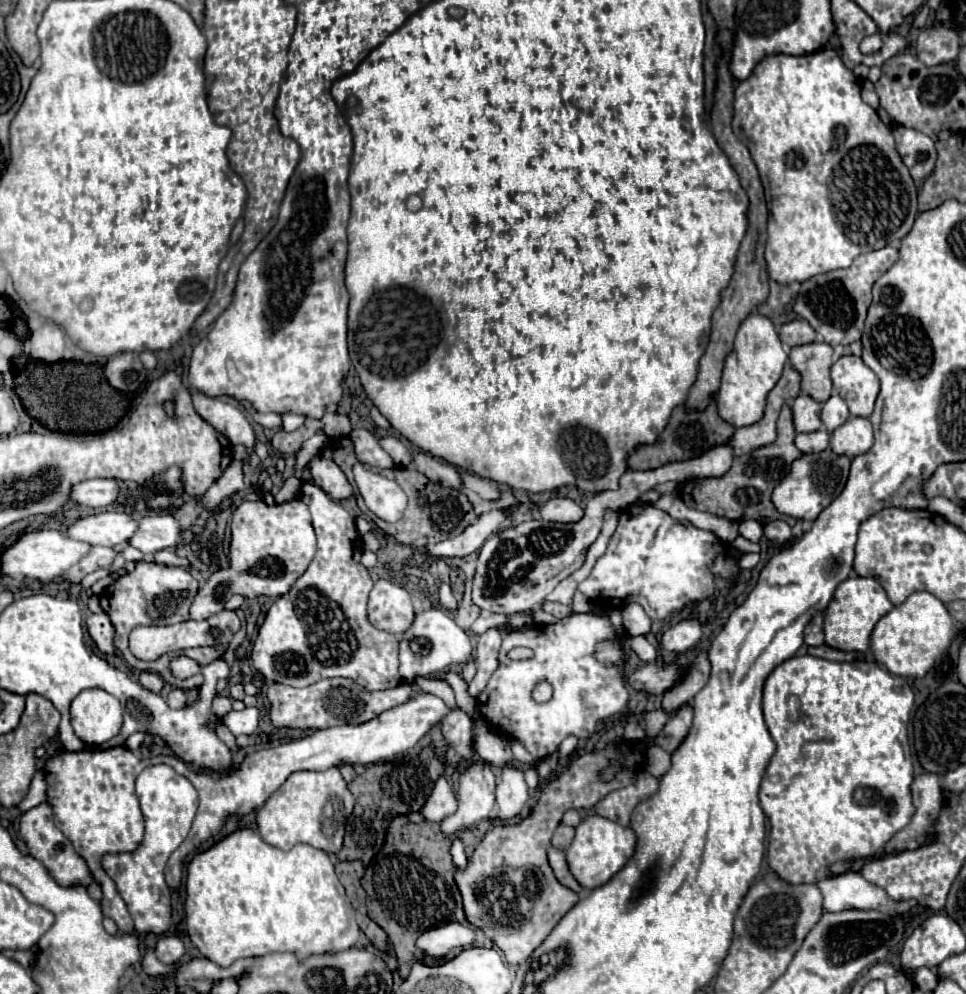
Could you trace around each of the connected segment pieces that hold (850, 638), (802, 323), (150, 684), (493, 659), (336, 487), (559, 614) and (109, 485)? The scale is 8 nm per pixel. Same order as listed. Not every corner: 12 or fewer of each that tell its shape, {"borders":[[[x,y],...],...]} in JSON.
{"borders":[[[873,577],[845,579],[825,609],[825,643],[867,651],[893,609]],[[805,319],[779,329],[781,343],[797,347],[815,341],[815,329]],[[143,673],[141,685],[161,693],[163,679],[155,673]],[[501,633],[479,635],[475,649],[477,675],[467,693],[479,697],[499,667]],[[313,457],[309,475],[331,499],[351,497],[343,471],[323,457]],[[545,603],[543,609],[557,619],[573,615],[571,607]],[[91,479],[71,487],[83,507],[117,499],[115,479]]]}

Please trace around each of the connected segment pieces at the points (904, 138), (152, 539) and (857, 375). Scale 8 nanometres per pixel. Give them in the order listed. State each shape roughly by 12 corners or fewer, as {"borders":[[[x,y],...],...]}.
{"borders":[[[909,127],[893,135],[913,181],[929,177],[937,159],[933,139]],[[147,515],[129,543],[145,555],[177,547],[173,515]],[[839,357],[831,379],[853,417],[869,417],[879,379],[861,357]]]}

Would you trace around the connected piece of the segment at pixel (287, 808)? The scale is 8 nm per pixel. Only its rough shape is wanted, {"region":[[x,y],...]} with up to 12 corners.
{"region":[[297,771],[257,811],[263,841],[337,853],[353,795]]}

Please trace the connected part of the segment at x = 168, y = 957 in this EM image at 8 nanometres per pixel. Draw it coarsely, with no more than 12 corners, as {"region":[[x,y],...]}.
{"region":[[179,937],[157,941],[159,961],[173,965],[183,957]]}

